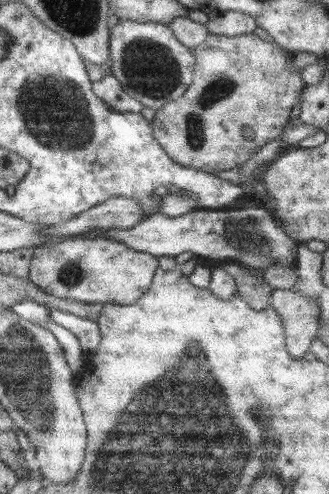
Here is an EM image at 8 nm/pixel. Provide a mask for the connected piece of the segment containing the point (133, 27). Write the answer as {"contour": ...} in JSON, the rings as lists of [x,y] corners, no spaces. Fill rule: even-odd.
{"contour":[[[122,19],[112,25],[109,42],[111,74],[130,97],[146,107],[164,107],[178,99],[192,83],[195,52],[176,39],[169,25]]]}

